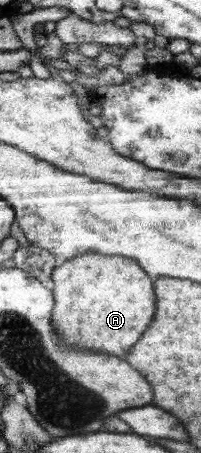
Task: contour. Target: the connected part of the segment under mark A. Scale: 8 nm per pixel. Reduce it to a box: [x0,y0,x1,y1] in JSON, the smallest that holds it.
[52,253,155,357]

